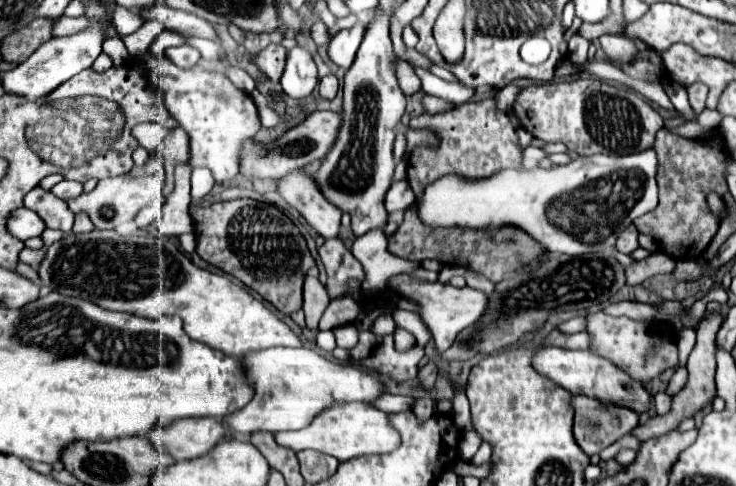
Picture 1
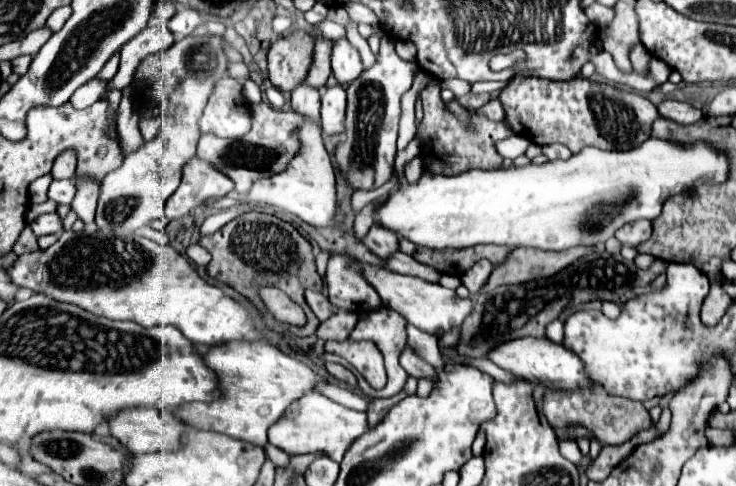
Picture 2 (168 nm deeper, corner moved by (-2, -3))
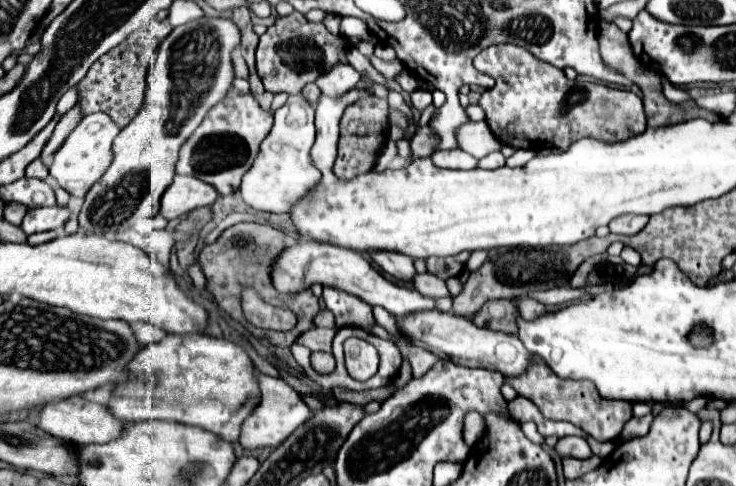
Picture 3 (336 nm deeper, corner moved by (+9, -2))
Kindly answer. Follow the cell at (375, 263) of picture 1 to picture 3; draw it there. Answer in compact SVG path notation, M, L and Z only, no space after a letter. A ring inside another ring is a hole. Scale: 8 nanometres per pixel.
M424 273L424 275L416 275L414 277L414 287L426 295L426 297L432 297L432 299L438 299L438 297L450 297L448 289L446 289L446 283L438 277L434 277L432 273Z

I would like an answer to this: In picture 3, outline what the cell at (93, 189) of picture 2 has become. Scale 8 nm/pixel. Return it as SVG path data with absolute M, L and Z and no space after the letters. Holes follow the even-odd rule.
M92 113L88 117L82 117L82 121L70 131L60 149L54 153L50 175L70 195L84 199L90 187L104 175L104 171L112 163L112 141L118 131L120 127L106 113Z

